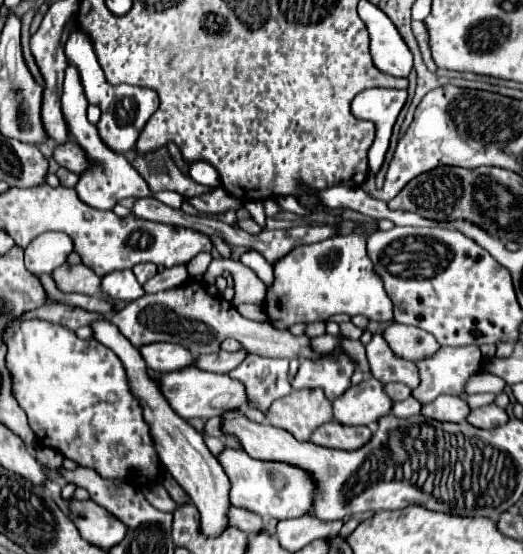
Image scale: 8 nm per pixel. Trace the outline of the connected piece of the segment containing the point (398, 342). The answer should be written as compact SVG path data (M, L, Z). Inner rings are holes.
M391 323L385 329L383 337L389 343L389 347L393 349L393 353L397 353L397 357L403 357L409 361L429 357L439 349L439 345L431 333L425 333L423 329L401 325L401 323Z

